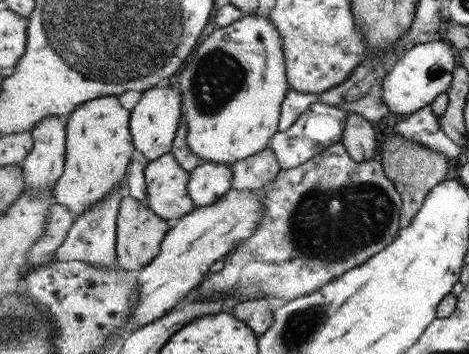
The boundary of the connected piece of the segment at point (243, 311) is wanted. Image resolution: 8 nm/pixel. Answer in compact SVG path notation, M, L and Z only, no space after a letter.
M250 299L242 300L237 303L232 310L232 315L244 321L254 334L260 338L272 322L274 322L274 314L270 310L270 304L266 299Z

